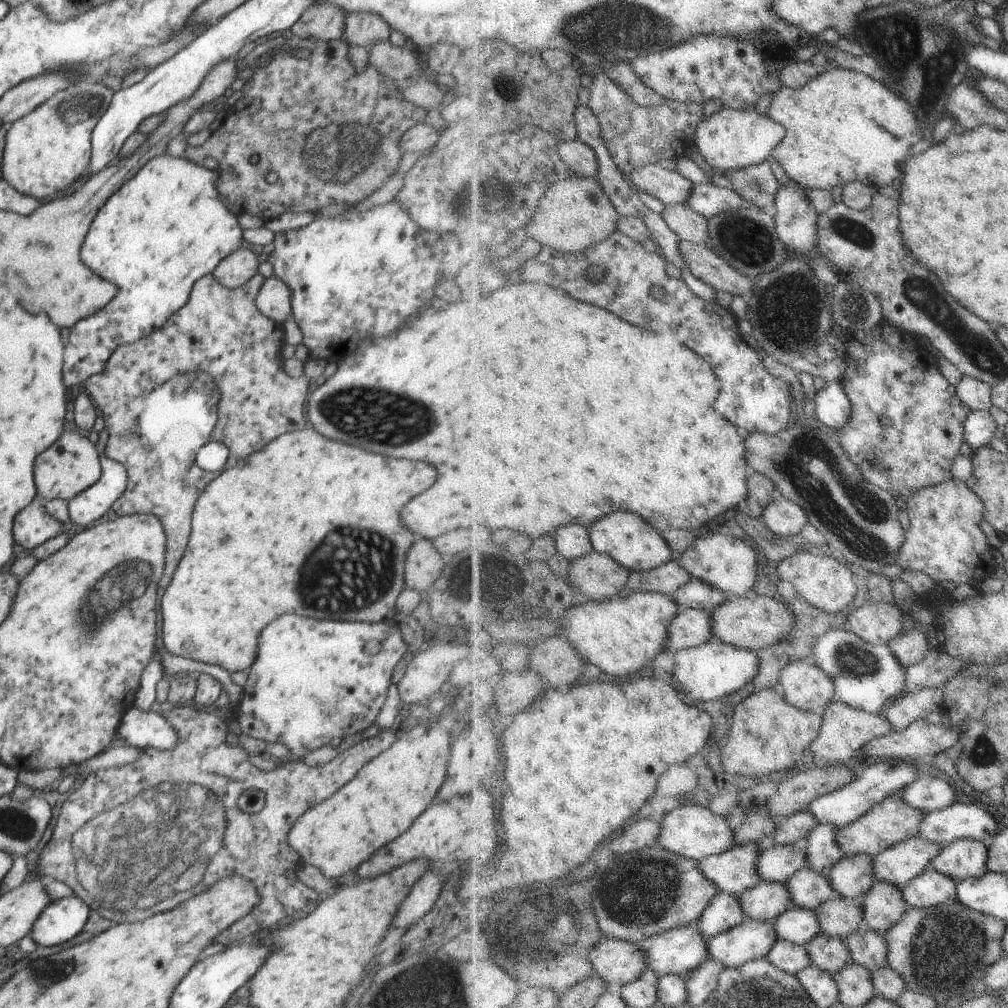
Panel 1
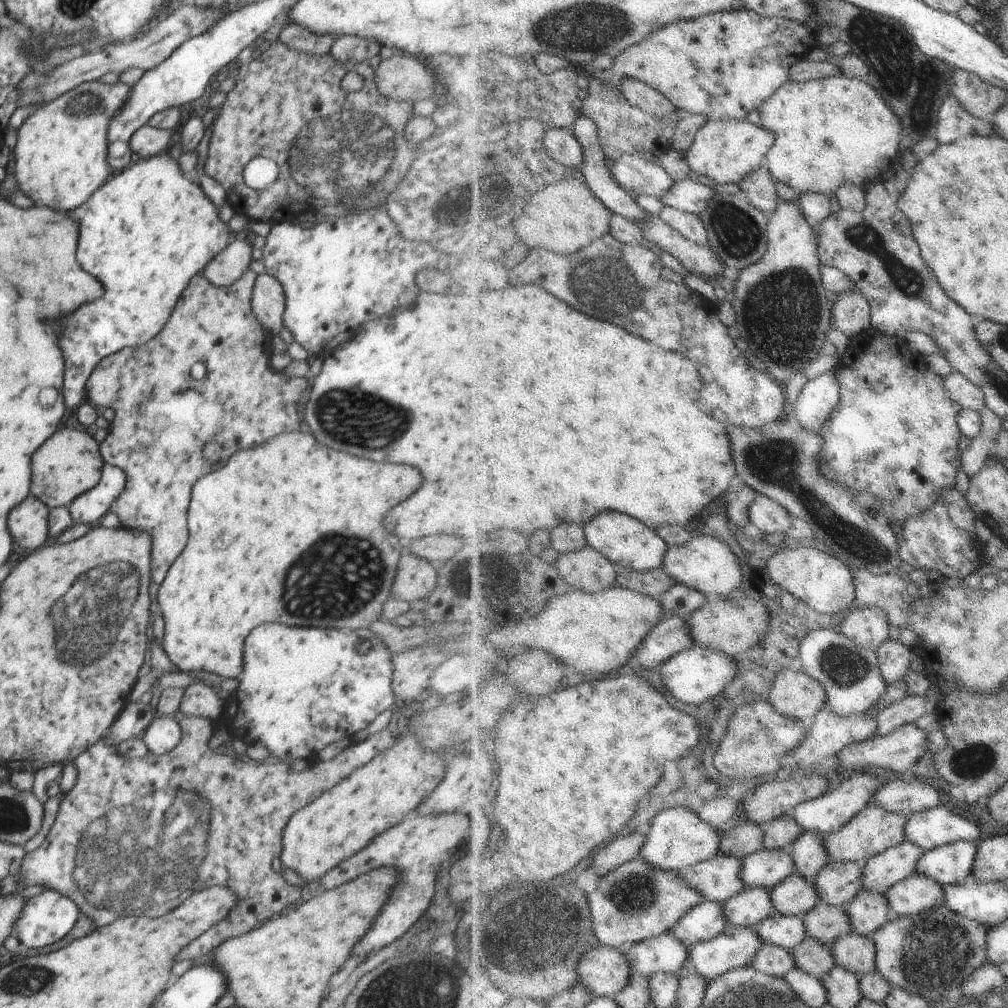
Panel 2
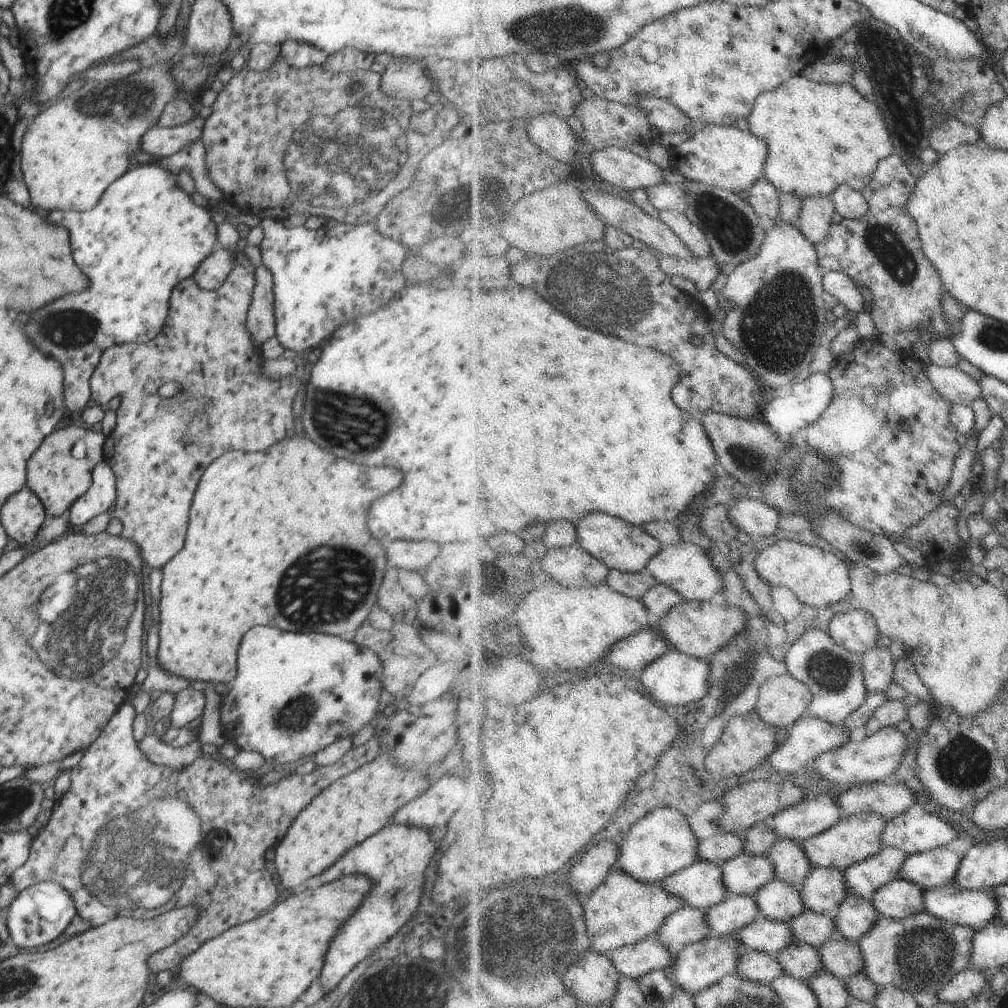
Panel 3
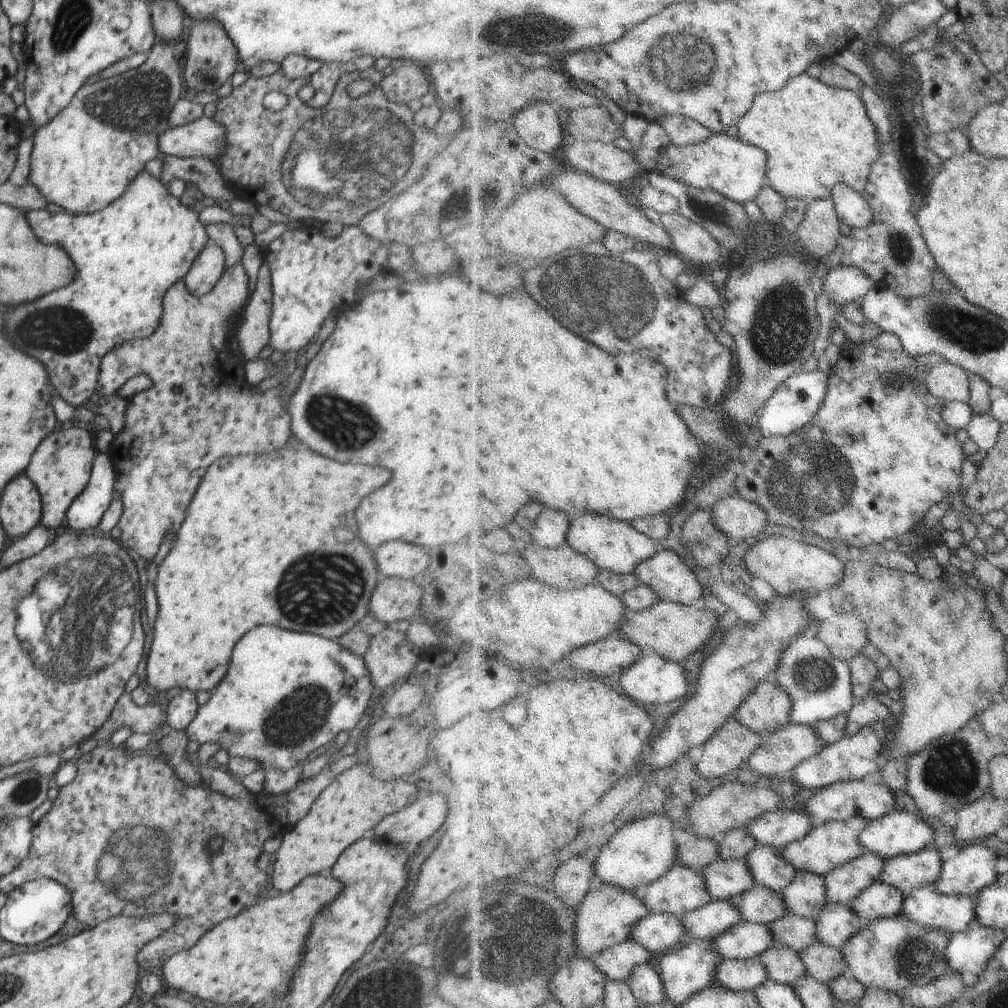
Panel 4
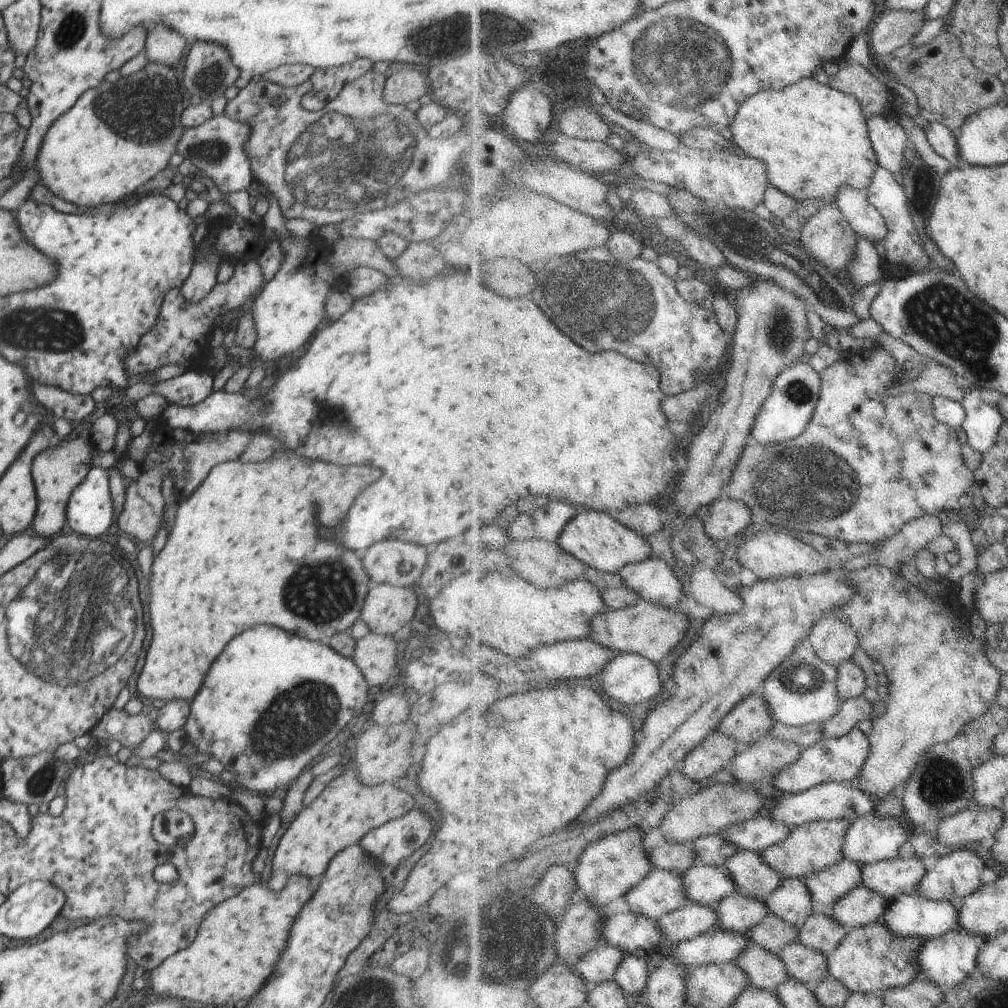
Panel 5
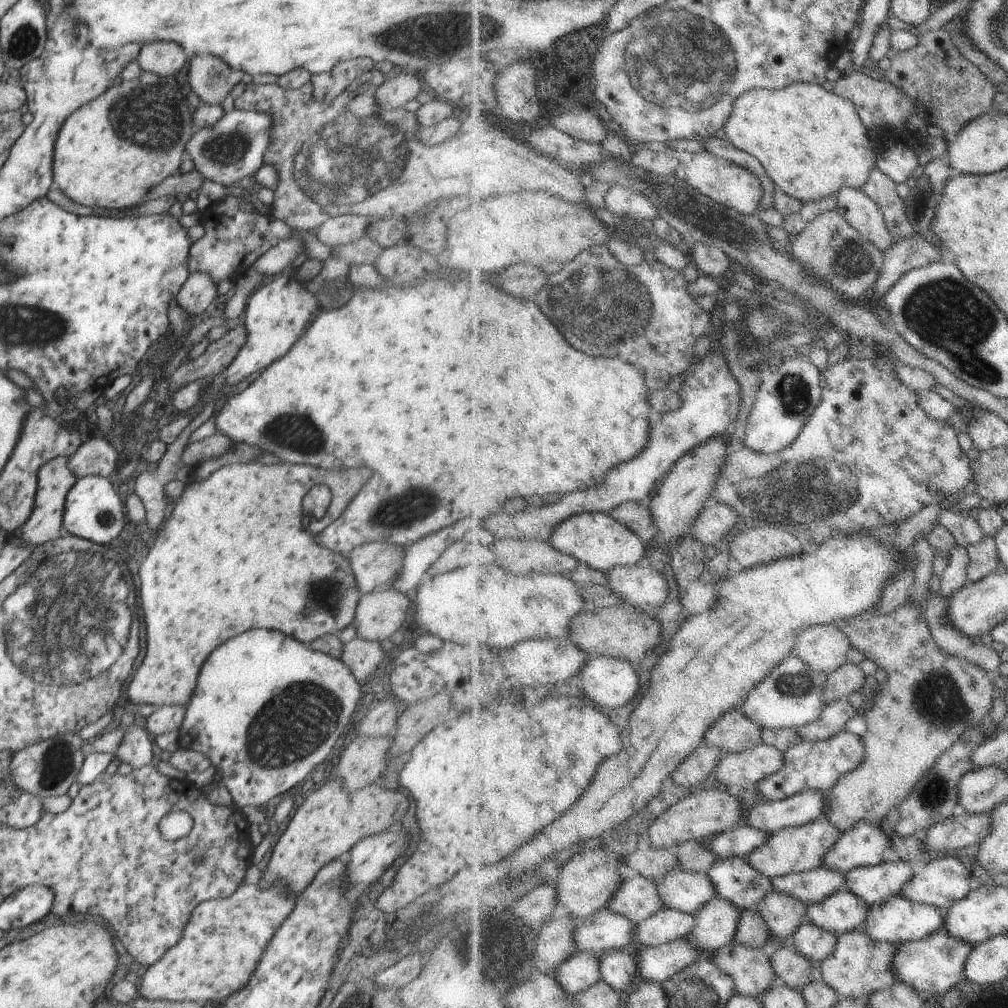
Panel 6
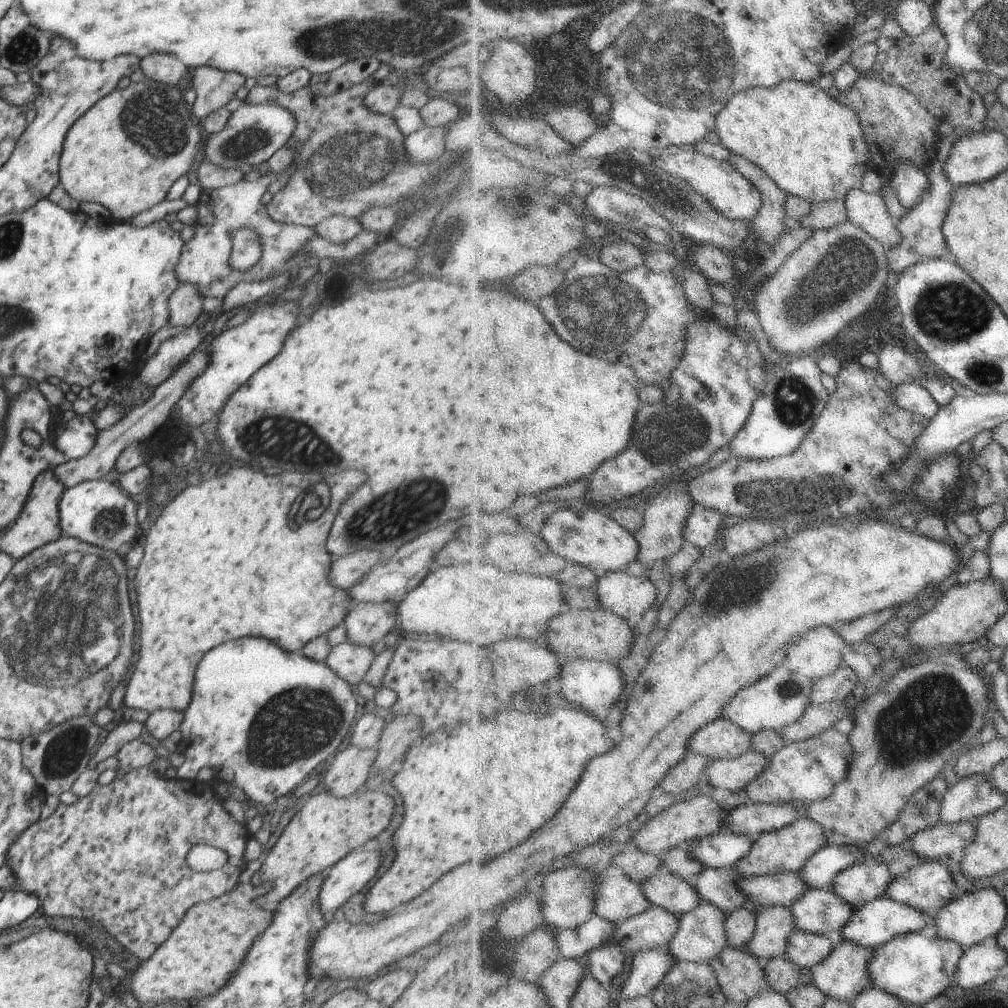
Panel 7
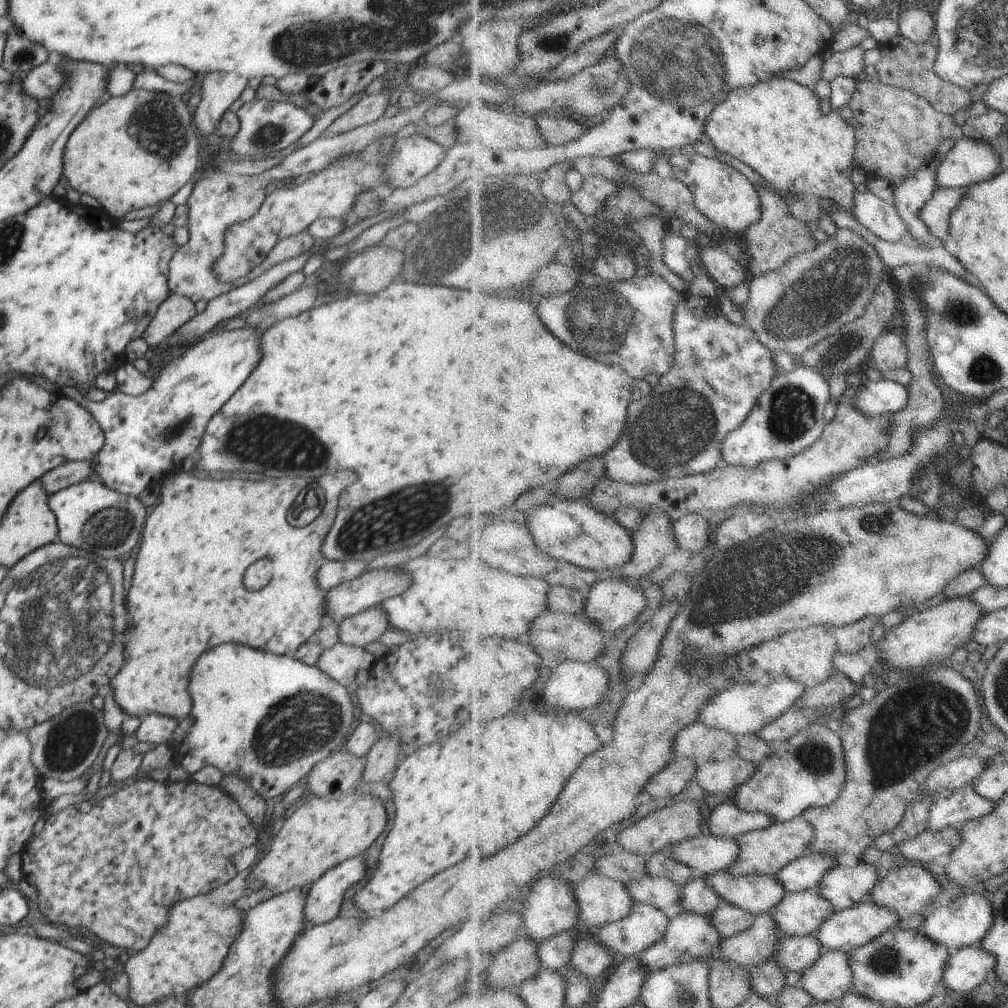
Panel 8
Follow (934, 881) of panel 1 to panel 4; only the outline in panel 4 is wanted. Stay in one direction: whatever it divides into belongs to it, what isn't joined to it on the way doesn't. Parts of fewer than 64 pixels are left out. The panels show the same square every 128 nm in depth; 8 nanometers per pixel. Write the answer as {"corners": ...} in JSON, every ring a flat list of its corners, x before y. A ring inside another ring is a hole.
{"corners":[[880,881,868,888,852,906,867,923,902,915,908,899,909,894,902,888]]}

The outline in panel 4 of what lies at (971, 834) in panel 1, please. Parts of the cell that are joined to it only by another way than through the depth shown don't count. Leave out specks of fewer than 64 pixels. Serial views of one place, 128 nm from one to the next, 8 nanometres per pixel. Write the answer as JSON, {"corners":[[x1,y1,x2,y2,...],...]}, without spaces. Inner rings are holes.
{"corners":[[894,811,886,818,873,820,862,832,862,846,866,853,876,852,888,859,933,847,934,828,922,819,916,813]]}

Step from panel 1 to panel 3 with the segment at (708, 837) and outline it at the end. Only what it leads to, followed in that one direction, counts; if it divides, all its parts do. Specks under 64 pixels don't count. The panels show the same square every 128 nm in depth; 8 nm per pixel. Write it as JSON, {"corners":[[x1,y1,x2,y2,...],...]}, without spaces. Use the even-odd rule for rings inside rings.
{"corners":[[662,808,650,814,640,824,636,824,630,836,622,843,622,856,615,871,624,870,646,882,664,882,682,869,694,866,699,860,702,840,690,824,687,811]]}

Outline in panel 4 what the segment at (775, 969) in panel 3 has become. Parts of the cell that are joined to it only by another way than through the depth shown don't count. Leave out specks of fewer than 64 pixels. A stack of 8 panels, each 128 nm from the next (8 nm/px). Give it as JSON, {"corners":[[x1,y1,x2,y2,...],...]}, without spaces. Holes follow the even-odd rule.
{"corners":[[761,957,726,959,716,974,716,983,732,990,755,990,770,979,770,970]]}

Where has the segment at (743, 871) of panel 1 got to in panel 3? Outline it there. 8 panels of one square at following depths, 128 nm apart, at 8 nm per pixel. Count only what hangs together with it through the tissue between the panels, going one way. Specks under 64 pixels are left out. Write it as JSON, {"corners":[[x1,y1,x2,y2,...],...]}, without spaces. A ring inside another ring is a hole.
{"corners":[[699,860,694,866,682,869,663,883,670,892,686,898,684,907,709,911,730,896,724,876,722,864]]}

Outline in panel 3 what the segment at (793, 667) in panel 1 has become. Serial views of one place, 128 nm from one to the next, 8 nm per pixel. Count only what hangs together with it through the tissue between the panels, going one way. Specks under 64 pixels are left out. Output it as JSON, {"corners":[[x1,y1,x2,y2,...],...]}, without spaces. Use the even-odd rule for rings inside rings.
{"corners":[[789,673,770,678,760,685,760,697,754,710,761,714,761,720,778,729,792,728,809,711,813,704,813,693,805,683]]}

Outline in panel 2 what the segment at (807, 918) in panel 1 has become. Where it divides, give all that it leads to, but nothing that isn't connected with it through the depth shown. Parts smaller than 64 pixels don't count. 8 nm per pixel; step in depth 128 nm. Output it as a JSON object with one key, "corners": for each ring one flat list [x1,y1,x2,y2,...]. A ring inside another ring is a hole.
{"corners":[[776,913,768,920,764,920,757,928,766,945,776,944,776,946,782,946,788,950,798,948,808,938,806,914,786,916]]}

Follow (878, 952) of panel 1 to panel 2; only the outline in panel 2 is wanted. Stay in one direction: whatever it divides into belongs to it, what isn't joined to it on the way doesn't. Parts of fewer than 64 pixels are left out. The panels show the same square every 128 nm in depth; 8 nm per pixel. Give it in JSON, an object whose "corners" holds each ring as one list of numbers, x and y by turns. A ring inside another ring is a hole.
{"corners":[[858,932,846,935,834,943,837,966,844,966,862,978,877,970,878,946,873,935,862,936]]}

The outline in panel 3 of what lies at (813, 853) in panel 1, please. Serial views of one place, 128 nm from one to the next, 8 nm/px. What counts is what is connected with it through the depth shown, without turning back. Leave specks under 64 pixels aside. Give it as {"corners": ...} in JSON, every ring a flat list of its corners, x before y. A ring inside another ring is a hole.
{"corners":[[802,840,780,841,767,854,778,864,778,879,790,884,804,886,808,875,813,871,812,860]]}

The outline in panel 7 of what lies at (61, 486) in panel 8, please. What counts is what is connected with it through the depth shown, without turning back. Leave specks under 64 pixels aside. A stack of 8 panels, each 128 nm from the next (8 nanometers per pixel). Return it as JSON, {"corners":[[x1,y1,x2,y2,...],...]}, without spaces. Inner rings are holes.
{"corners":[[206,341,196,352,192,353,186,361,181,363,172,374,160,386,156,386,154,394,148,401,140,402,137,407,133,407,127,414,116,422,114,426,99,431,96,436,96,442,92,450,86,453,82,458,72,459,62,463,54,469,54,476,58,476,58,482,62,482,64,489,72,488,81,482,100,480,106,476,112,468,120,454,132,446,132,444,150,442,151,437,168,422,172,408,176,406,182,398,182,394,190,388,190,384,208,368,208,350,210,342]]}

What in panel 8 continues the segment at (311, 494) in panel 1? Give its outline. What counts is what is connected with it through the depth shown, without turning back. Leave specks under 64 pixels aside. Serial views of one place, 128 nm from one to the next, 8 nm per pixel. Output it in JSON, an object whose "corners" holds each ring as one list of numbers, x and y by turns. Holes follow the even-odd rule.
{"corners":[[171,471,166,472,164,477,159,482,160,485,160,497,159,503,154,507,150,516,147,516,142,532,140,541,138,544,138,556,136,556,136,566,134,566,134,574,132,574,132,582,130,582,130,588,126,593,126,600,128,600,128,614,130,614,130,622,132,622,132,628,128,630,126,634,126,644,124,644,124,652,126,652,126,658,124,668,112,678,110,686,114,690,114,700,116,704,120,706,125,714,130,716,137,716,143,719,149,714,162,714,162,716,172,716,177,720,183,720,188,716,190,712,190,692,186,692,186,686,188,686,188,674,190,674,190,668,192,664,198,660,198,656,208,650,208,648,214,648,218,644,226,644,230,640,236,640,236,642,246,642,246,645,254,646,254,648,264,649,274,654,286,655,294,657,296,650,302,646,305,642,311,639,311,636,316,634,322,625,328,622,329,617,326,614,326,594,328,591,322,590,316,582,316,575,320,570,322,556,321,548,324,542,325,536,332,528,337,516,336,510,338,510,338,496,342,494,342,490,352,484,354,480,344,480,338,474,326,474,326,486,323,486,325,490,325,505,321,514,309,525,298,528,293,527,286,522,286,512,288,508,294,504,296,496,300,494,300,488,294,484,292,478,274,478,274,480,248,480,248,478,202,478,202,475,196,472,184,472],[254,558,270,558,273,564,273,577,270,579,268,586,262,588,260,592,248,592,244,586,242,586,242,574,244,570,254,562]]}

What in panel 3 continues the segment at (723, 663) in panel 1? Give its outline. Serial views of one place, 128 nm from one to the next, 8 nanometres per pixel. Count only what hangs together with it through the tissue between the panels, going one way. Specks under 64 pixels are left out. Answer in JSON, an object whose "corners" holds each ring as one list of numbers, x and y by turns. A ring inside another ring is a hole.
{"corners":[[672,650,643,672,642,683,658,704,684,706,690,702,700,702,710,692,710,672,712,666,708,664,708,660,690,657,678,650]]}

